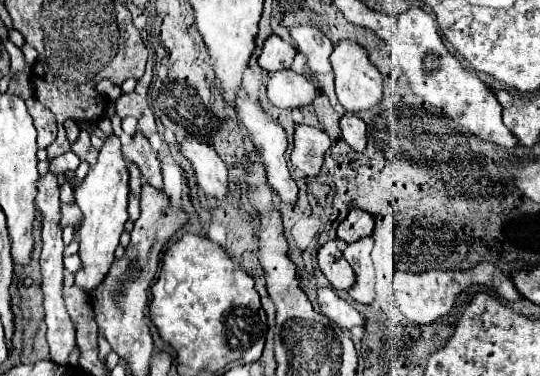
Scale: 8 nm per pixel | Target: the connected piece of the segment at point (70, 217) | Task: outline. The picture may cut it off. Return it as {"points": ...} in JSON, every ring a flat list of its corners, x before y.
{"points":[[61,202,61,220,59,220,59,224,61,224,61,228,65,228,65,226,75,228,75,232,81,228,81,210,77,208,75,202,71,202,71,204]]}

